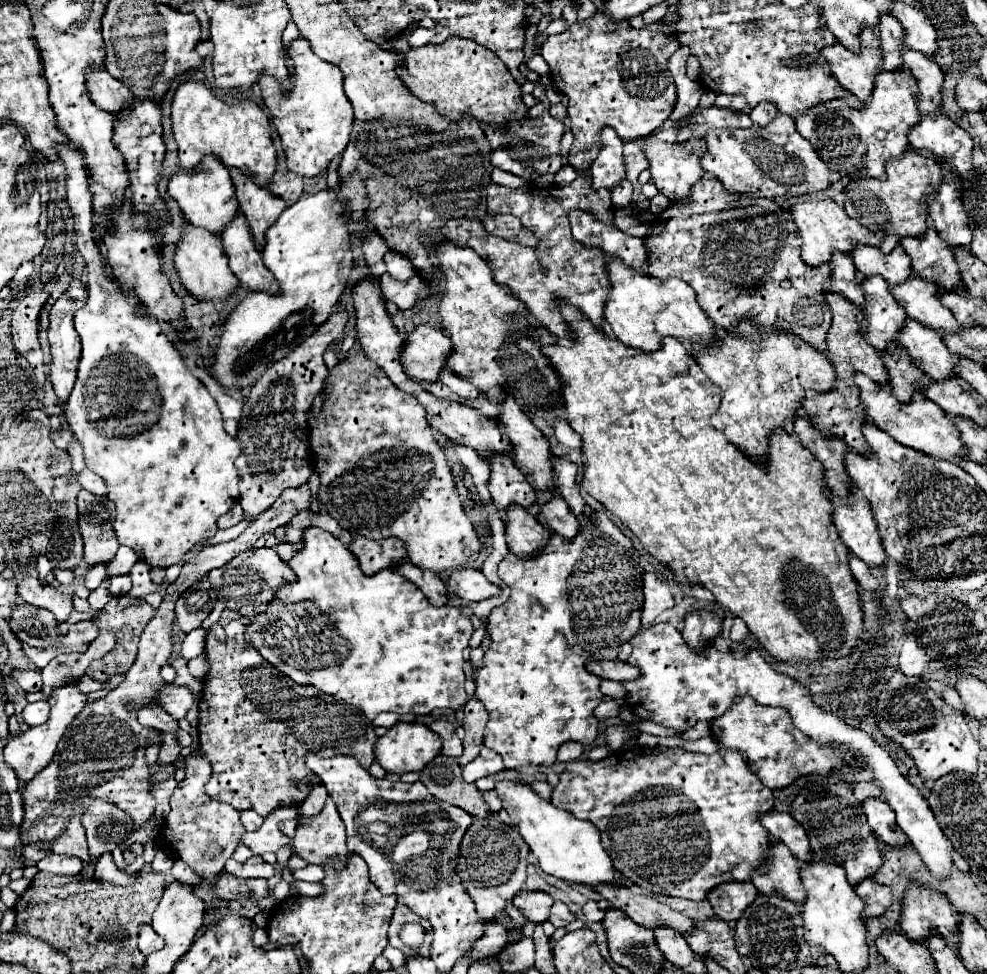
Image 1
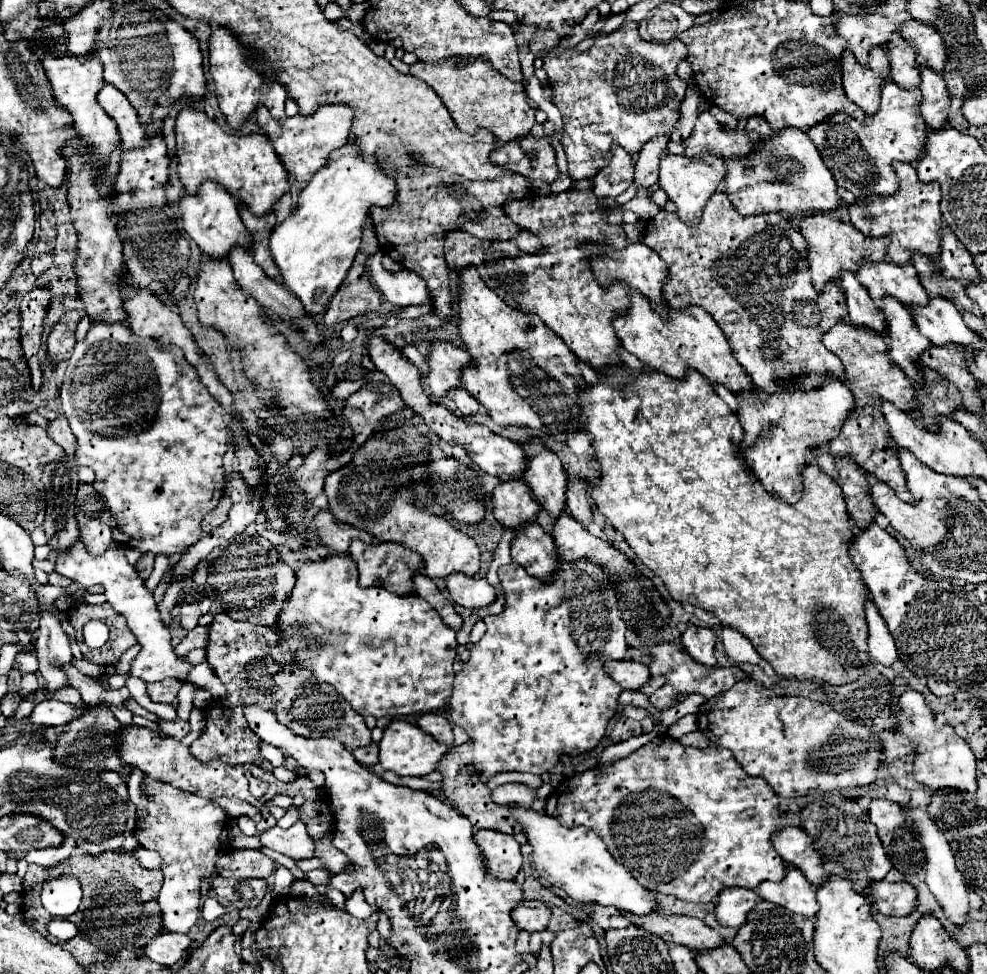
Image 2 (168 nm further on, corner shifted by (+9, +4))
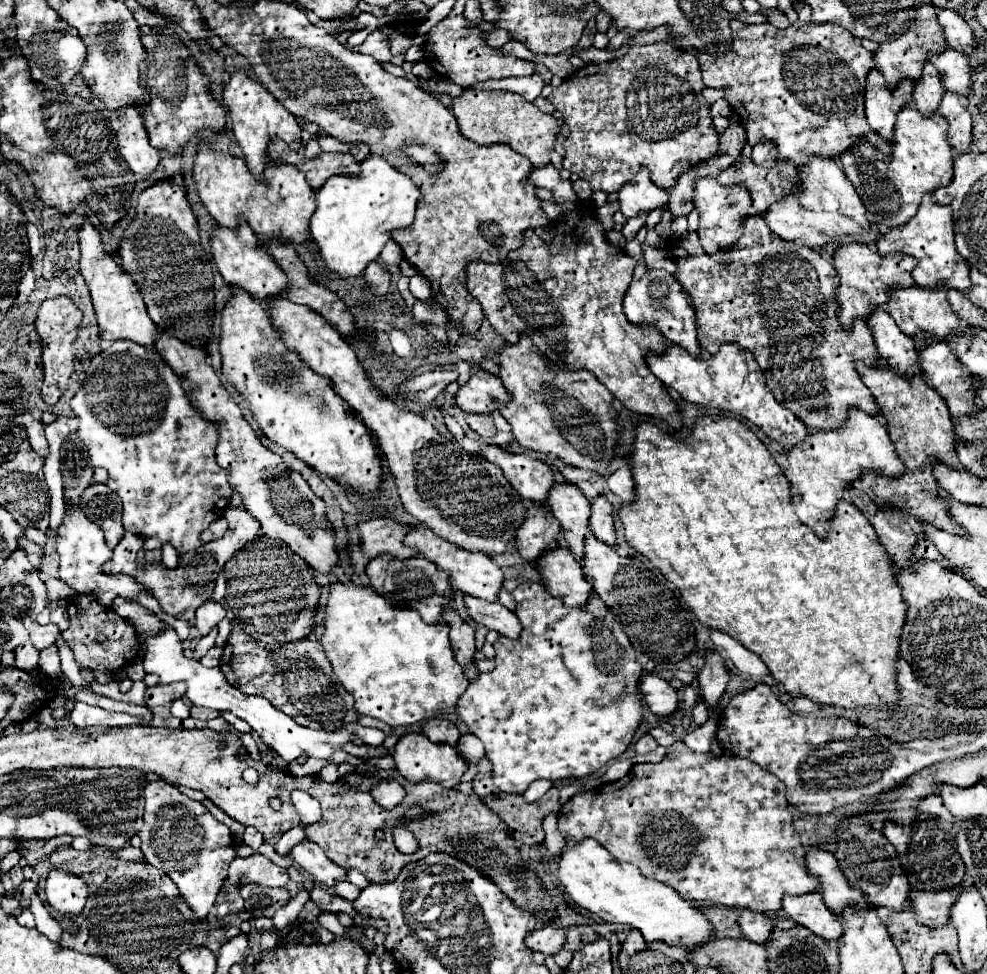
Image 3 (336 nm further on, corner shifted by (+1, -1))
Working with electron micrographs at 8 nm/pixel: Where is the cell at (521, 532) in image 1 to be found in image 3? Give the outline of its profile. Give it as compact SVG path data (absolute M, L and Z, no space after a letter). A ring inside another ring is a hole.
M559 547L543 555L537 563L545 589L559 597L567 607L585 607L591 597L593 585L585 579L579 561L569 549Z

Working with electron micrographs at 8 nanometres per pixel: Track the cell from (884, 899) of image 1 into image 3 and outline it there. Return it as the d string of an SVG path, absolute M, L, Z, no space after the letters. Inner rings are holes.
M911 891L911 909L927 927L943 927L949 923L949 907L958 897L953 891Z

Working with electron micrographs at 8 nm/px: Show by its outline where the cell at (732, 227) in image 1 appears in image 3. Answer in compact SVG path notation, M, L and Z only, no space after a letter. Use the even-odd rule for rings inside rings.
M747 217L745 223L743 223L743 237L739 239L739 243L735 243L731 247L731 251L727 251L727 257L729 257L729 263L727 265L721 265L715 261L715 255L709 255L709 253L703 253L703 255L689 255L689 257L679 257L675 259L675 267L677 267L677 281L683 285L683 289L689 293L691 301L693 301L693 309L697 313L697 323L699 323L699 343L701 343L701 349L707 353L707 355L715 355L715 347L719 347L721 343L737 343L739 347L745 347L747 351L753 353L755 361L759 363L761 371L765 373L767 377L767 385L769 389L773 391L775 399L785 405L789 411L793 411L809 429L817 429L817 431L823 431L823 429L833 429L833 427L839 427L847 417L849 417L849 409L851 407L857 407L859 411L865 411L869 415L881 415L881 409L877 407L871 391L865 387L865 383L861 383L861 377L857 375L857 369L853 367L853 363L857 363L857 359L861 359L861 363L877 363L877 359L881 359L877 355L877 347L873 343L873 333L869 331L867 323L865 321L857 321L853 325L853 331L847 333L839 319L837 319L837 301L833 299L833 287L837 287L837 271L833 269L831 263L827 263L821 253L809 249L809 247L801 247L793 241L783 241L781 237L773 235L773 231L769 231L767 223L763 221L763 217Z

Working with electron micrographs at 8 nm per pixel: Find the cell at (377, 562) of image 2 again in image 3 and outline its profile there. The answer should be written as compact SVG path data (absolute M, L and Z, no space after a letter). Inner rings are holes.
M379 555L367 565L367 577L371 579L371 587L381 597L395 607L409 607L421 613L425 623L441 623L445 607L453 607L453 587L449 585L449 575L423 557L403 561L393 555Z

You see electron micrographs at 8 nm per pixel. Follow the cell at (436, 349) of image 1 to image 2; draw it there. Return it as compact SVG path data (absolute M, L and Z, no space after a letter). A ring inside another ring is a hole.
M433 340L427 344L427 352L423 356L429 364L429 372L423 376L423 382L433 396L447 396L451 388L461 386L459 372L463 366L469 366L471 360L467 350L445 340Z

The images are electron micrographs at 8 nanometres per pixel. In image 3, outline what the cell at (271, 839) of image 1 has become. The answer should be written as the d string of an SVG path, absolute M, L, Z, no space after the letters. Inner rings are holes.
M303 839L299 845L295 845L289 857L295 861L295 865L305 869L325 887L333 887L335 883L347 879L347 871L339 865L333 865L331 859L321 851L321 847L317 847L315 843L311 843L307 839Z

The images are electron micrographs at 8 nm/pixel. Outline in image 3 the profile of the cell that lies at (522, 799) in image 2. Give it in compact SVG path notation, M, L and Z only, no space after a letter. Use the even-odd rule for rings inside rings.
M535 781L535 783L531 783L529 785L529 789L523 793L523 799L527 799L527 801L533 801L533 799L539 799L541 795L545 795L549 789L551 789L551 781Z

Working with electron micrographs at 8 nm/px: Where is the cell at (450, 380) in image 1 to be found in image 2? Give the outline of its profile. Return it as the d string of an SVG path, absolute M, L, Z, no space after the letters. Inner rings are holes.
M457 388L457 390L451 390L449 392L449 398L457 404L457 408L459 408L459 412L463 414L463 416L469 416L469 414L477 414L479 410L481 410L481 404L473 398L473 396L469 396L463 388Z

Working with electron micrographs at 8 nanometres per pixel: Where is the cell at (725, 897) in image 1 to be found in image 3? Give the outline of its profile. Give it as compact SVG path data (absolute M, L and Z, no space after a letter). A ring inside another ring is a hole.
M745 909L739 915L739 927L741 927L741 933L745 939L759 943L759 945L765 945L771 939L771 931L775 925L767 915Z

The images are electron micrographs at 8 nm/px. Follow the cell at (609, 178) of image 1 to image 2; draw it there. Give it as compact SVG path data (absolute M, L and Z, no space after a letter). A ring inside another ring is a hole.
M613 146L609 164L601 168L593 178L593 192L599 198L615 198L623 190L627 190L631 180L633 180L631 156L621 146Z

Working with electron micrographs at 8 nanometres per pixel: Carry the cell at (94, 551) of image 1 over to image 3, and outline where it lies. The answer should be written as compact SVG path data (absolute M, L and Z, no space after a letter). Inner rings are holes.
M93 483L83 491L81 501L85 501L83 513L89 515L93 523L97 523L105 533L105 543L113 549L123 537L121 523L121 501L115 493L107 489L103 483Z

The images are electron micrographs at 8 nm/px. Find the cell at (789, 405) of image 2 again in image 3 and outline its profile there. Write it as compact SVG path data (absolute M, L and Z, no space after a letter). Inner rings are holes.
M859 409L849 411L849 419L841 429L835 429L835 431L809 431L809 437L801 445L797 445L795 449L787 451L787 457L789 457L789 469L785 471L785 475L787 475L789 483L791 483L795 511L799 515L799 519L805 525L813 527L813 531L819 537L827 535L827 529L821 529L821 527L825 527L825 523L833 517L833 513L837 509L837 503L843 499L843 491L847 491L867 471L879 471L879 473L883 473L887 477L897 477L897 475L905 473L905 467L901 465L901 459L895 455L895 447L893 447L893 441L889 439L889 435L887 435L885 425L877 417L871 417L871 415L867 415L867 413L859 411Z

